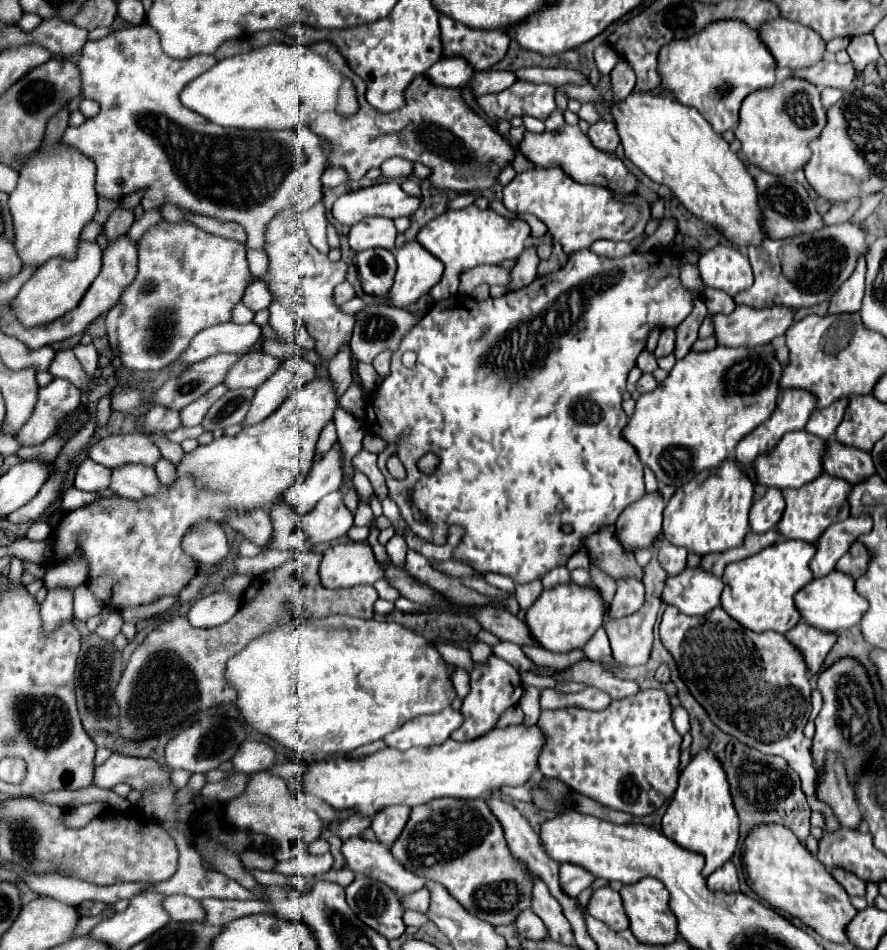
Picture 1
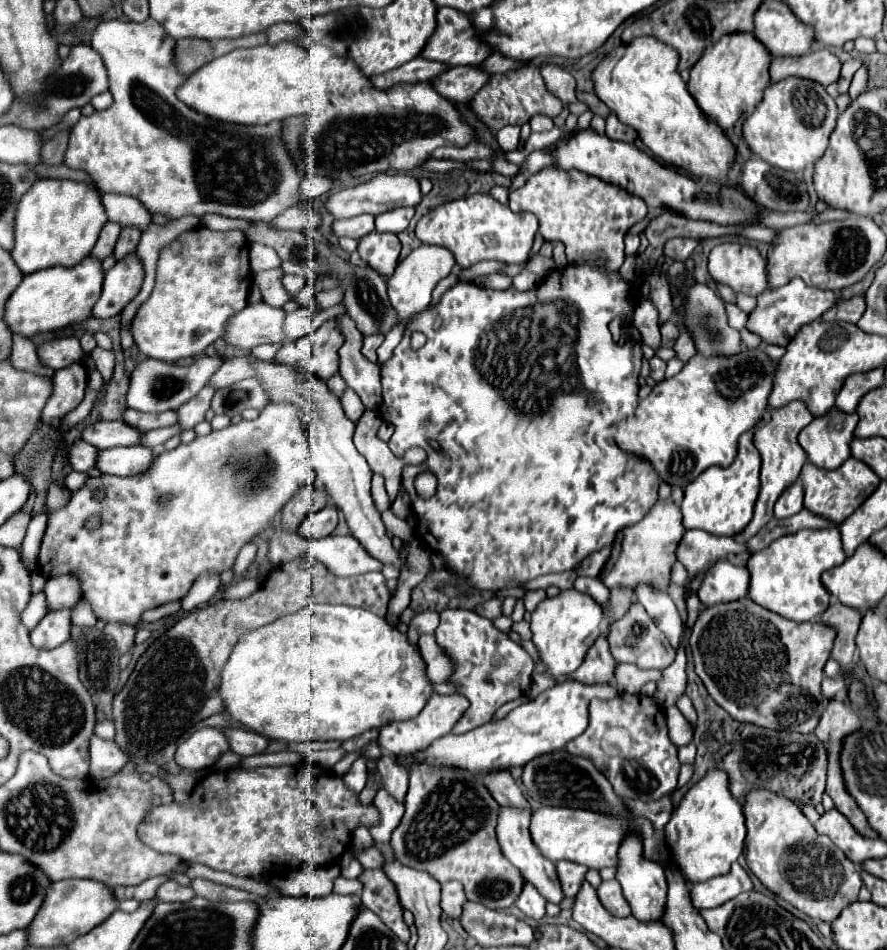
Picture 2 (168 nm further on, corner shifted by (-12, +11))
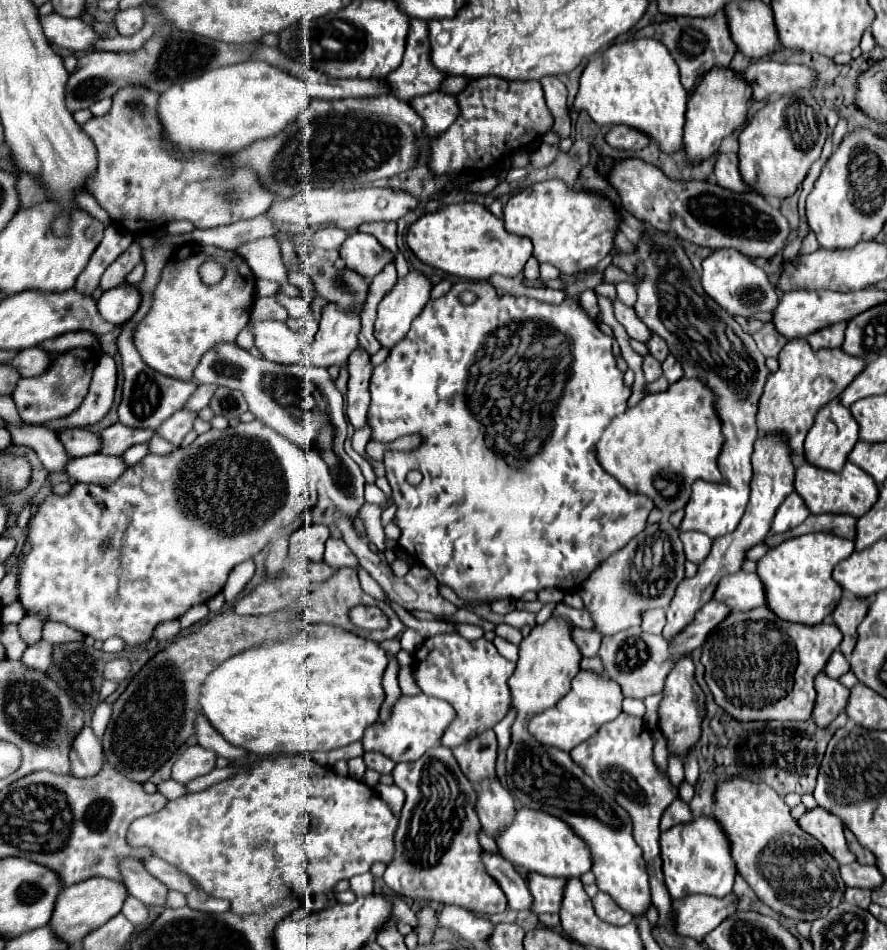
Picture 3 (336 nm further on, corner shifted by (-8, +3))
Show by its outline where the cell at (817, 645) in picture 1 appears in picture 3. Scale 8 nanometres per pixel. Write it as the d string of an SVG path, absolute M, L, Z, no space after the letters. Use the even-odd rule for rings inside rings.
M842 597L842 601L836 605L836 617L832 613L832 619L836 621L836 627L844 635L844 639L840 643L840 651L842 651L844 657L848 657L852 653L852 647L856 645L856 627L864 619L866 611L868 611L868 601L866 599L864 599L864 603L860 603L860 599Z

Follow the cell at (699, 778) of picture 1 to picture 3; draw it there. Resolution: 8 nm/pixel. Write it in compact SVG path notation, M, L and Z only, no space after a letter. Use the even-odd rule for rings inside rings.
M694 817L690 823L680 823L664 831L660 835L660 853L664 861L664 881L672 899L692 893L724 897L732 891L736 863L730 853L730 841L714 817Z

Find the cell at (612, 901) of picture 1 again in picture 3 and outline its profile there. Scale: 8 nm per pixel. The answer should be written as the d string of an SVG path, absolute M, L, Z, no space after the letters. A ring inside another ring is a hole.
M598 891L598 895L592 899L594 903L594 909L596 909L596 915L602 919L602 921L608 921L608 919L622 919L622 921L608 921L608 923L614 923L614 925L626 925L632 921L632 915L628 915L624 909L620 909L612 897L608 897L604 891Z

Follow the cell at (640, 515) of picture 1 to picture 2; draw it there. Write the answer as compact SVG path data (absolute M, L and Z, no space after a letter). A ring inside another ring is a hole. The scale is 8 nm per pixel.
M672 499L658 501L640 523L618 533L610 559L606 561L598 579L608 589L626 587L634 591L638 585L650 585L658 593L668 593L672 565L676 563L676 543L680 543L684 531L680 507Z

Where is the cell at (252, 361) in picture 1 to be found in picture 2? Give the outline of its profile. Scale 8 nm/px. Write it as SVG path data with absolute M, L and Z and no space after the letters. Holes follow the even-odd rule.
M248 355L230 359L228 363L222 363L222 367L216 371L216 375L212 375L208 385L214 389L222 389L222 387L228 387L228 385L232 385L240 379L246 379L246 377L254 377Z

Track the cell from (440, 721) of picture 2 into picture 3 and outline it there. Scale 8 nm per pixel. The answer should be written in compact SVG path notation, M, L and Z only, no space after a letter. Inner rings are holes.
M424 693L414 697L400 695L396 705L392 707L392 715L388 717L388 721L374 723L374 727L368 727L368 731L364 733L364 739L362 739L364 751L382 753L390 757L394 763L420 759L430 747L434 747L442 739L446 727L454 721L454 717L456 717L456 711L452 709L452 705L436 697L430 697Z

